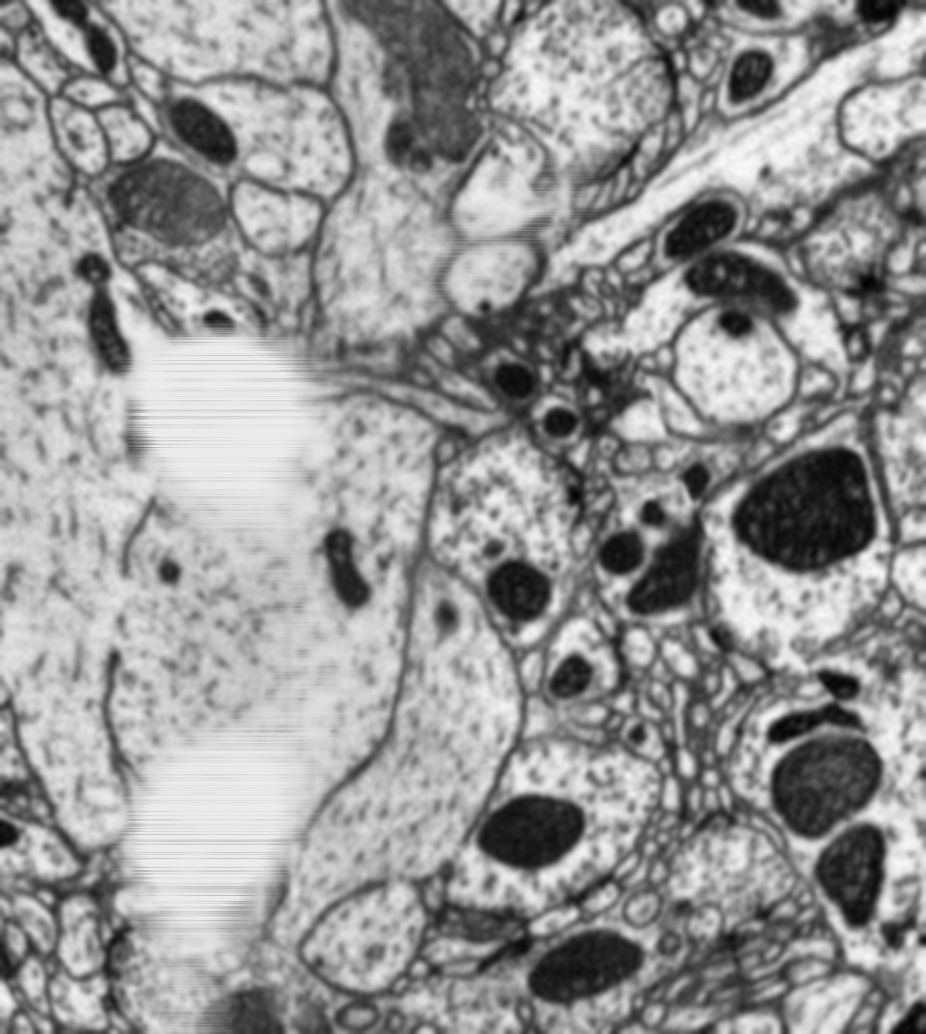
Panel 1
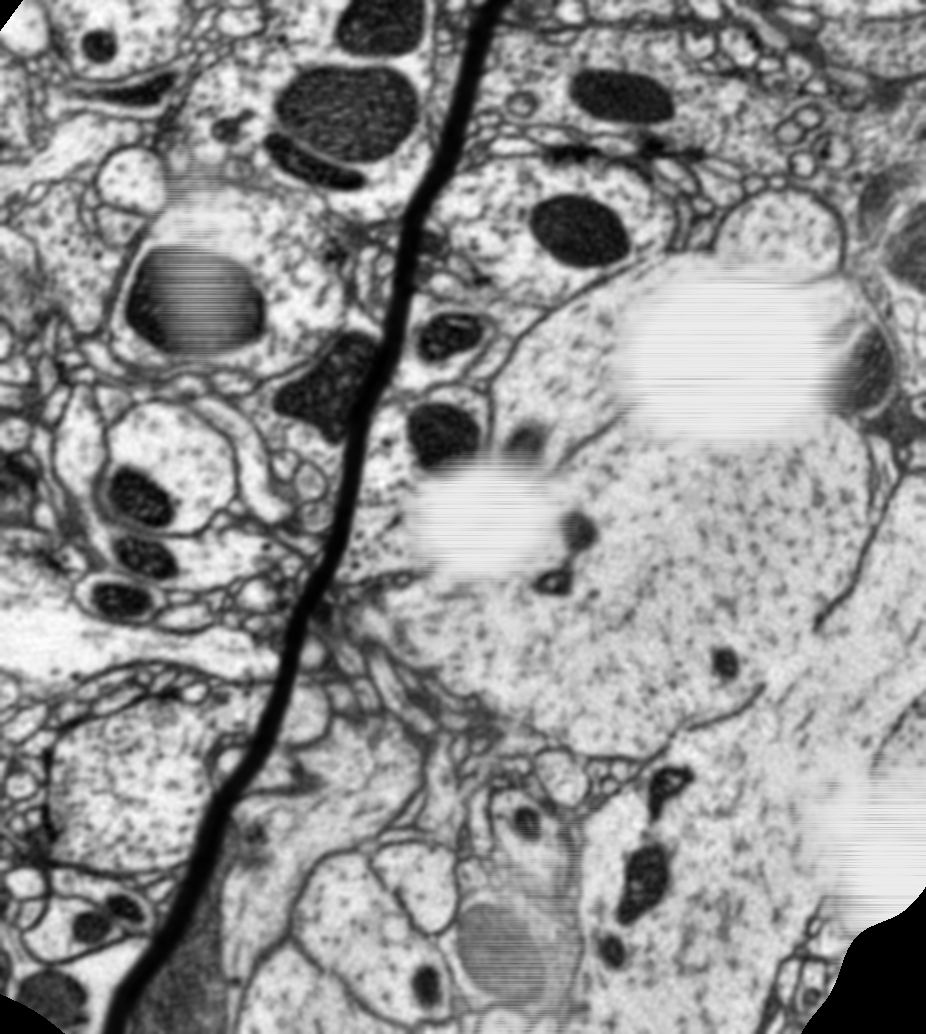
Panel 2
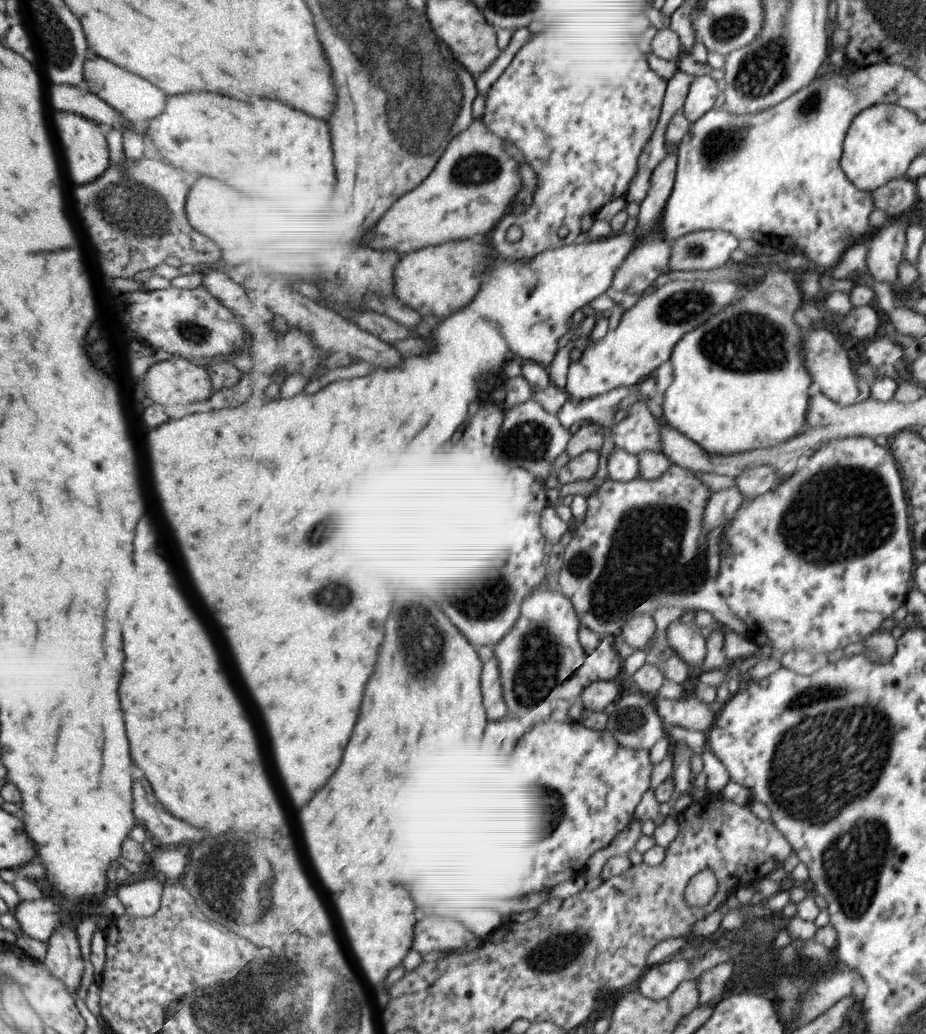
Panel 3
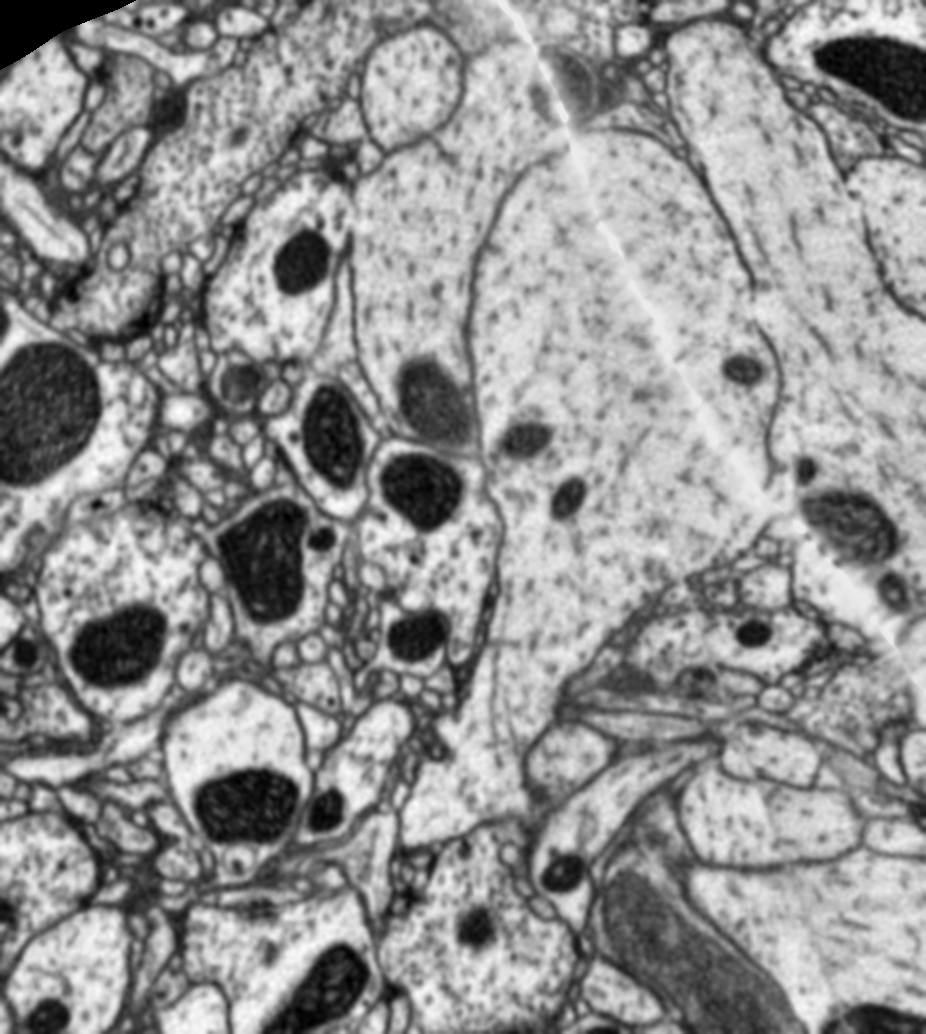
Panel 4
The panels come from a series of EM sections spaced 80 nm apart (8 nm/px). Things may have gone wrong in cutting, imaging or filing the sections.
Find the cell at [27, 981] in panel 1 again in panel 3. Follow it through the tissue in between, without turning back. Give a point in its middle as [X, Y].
[14, 1004]

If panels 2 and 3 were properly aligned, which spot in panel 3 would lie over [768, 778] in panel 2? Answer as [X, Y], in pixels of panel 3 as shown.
[73, 490]

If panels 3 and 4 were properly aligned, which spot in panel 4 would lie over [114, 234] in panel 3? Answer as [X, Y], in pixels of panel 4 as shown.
[866, 703]

